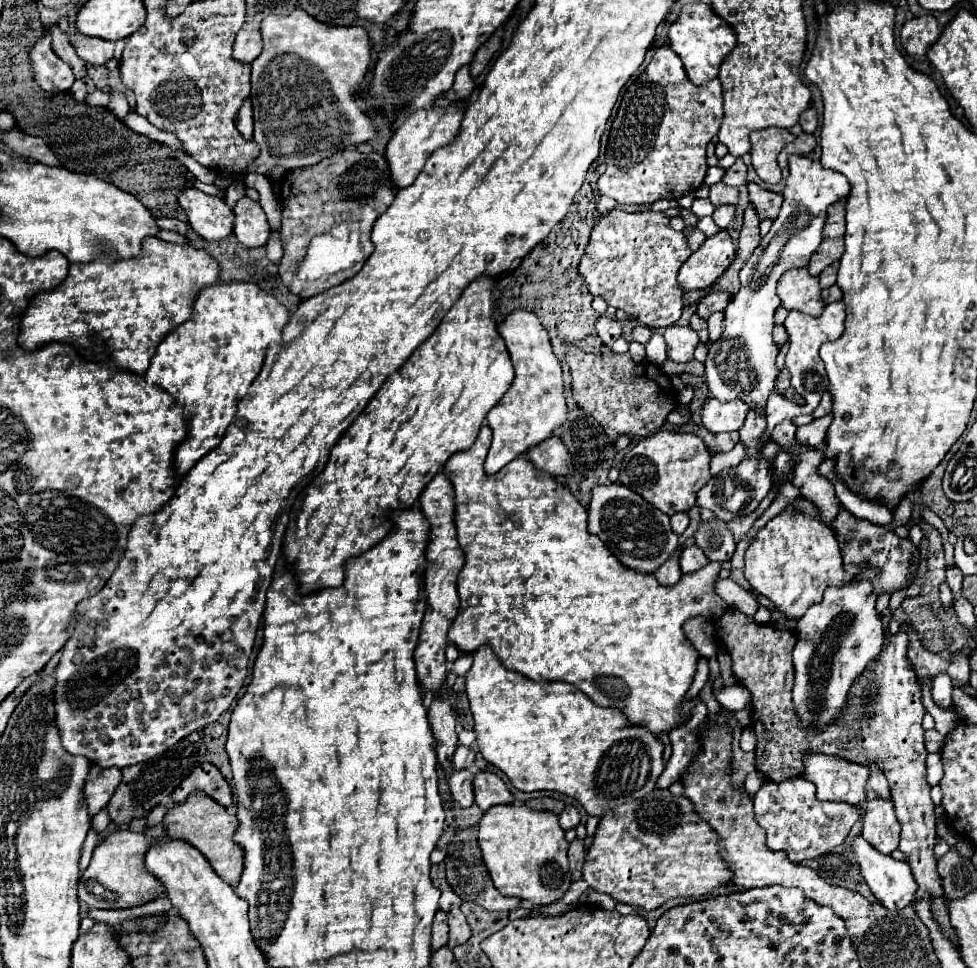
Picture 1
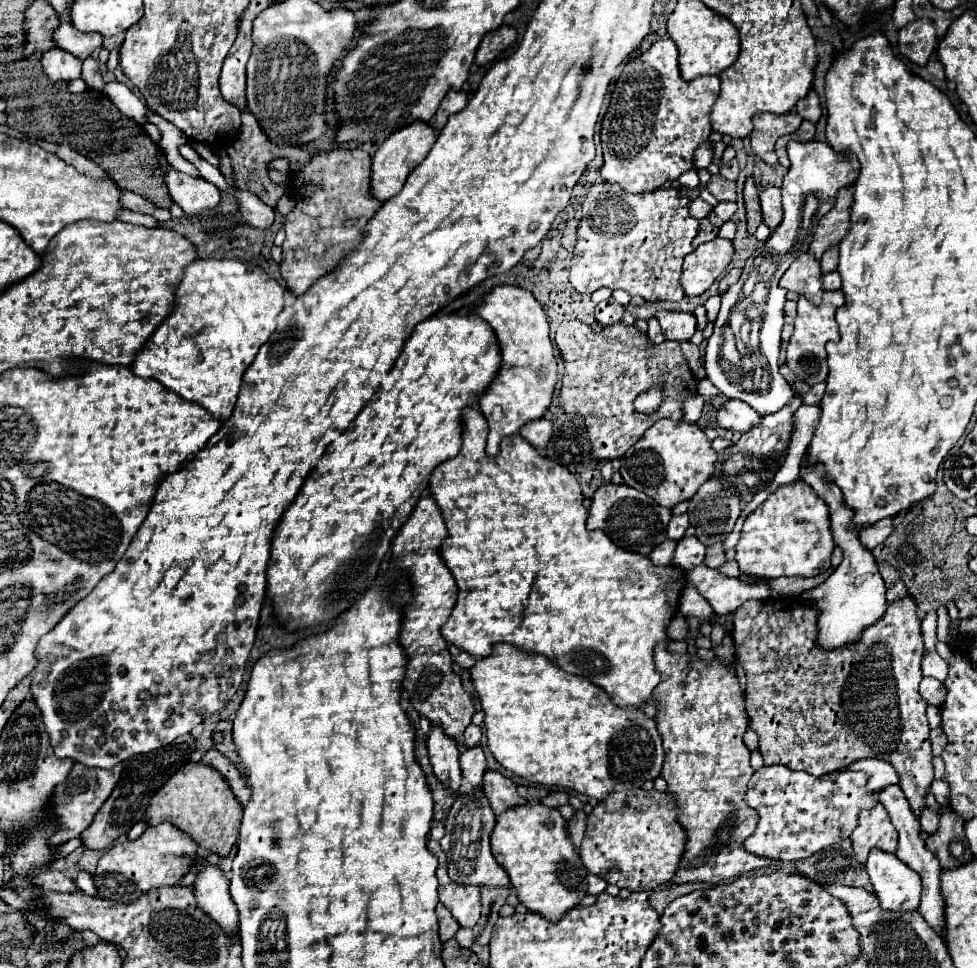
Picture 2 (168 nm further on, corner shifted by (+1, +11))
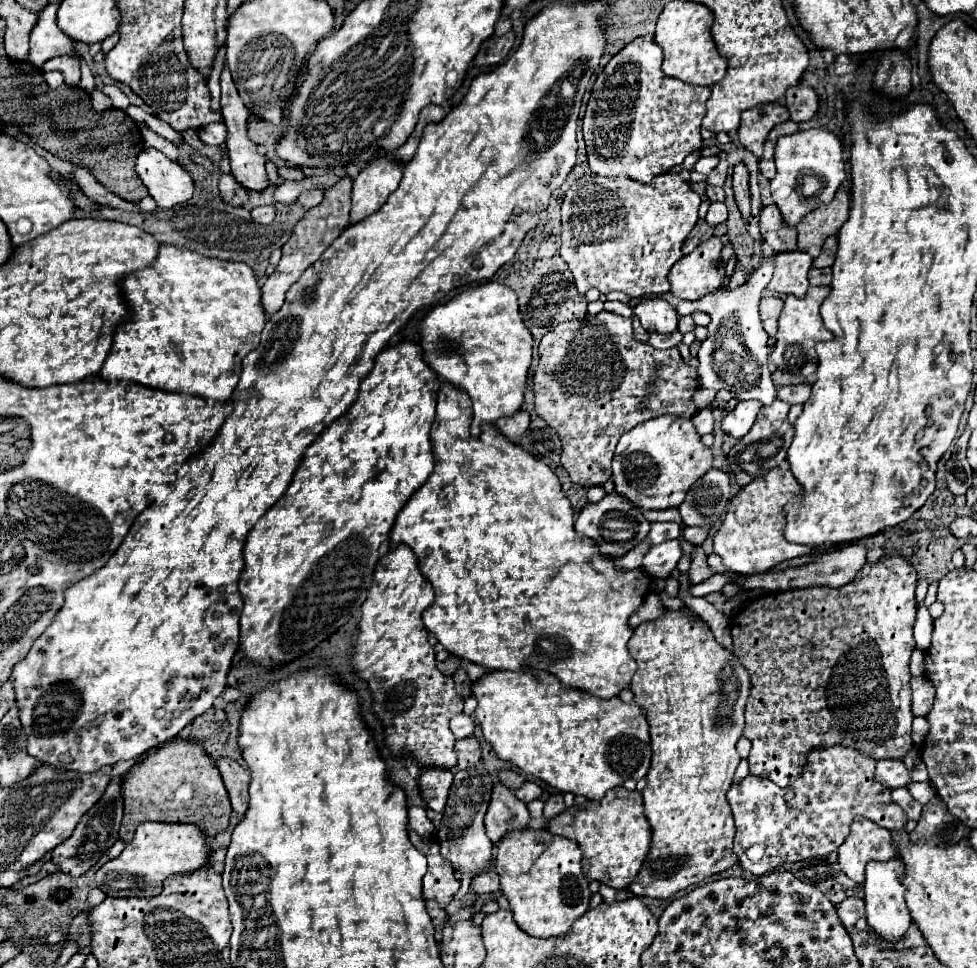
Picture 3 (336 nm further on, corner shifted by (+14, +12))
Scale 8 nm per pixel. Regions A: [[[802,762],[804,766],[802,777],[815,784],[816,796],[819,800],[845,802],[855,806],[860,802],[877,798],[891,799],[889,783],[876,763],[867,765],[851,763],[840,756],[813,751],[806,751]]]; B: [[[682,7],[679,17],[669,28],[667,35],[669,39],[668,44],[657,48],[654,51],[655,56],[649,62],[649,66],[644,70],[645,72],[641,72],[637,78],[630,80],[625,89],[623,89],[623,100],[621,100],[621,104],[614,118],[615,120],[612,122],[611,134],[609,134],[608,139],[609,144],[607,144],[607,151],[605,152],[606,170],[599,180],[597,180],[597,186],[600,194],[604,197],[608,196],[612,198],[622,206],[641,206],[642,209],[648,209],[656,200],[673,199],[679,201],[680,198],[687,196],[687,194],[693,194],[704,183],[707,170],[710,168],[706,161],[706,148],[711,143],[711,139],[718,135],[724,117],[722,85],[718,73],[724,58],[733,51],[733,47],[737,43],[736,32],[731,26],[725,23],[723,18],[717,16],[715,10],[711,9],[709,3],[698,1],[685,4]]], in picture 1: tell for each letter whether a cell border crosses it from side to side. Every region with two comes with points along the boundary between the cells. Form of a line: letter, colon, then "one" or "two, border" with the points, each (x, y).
A: two, border (866, 765), (869, 772), (865, 783), (866, 800)
B: two, border (668, 44), (680, 59), (686, 75), (693, 83), (699, 85), (712, 77), (717, 77)

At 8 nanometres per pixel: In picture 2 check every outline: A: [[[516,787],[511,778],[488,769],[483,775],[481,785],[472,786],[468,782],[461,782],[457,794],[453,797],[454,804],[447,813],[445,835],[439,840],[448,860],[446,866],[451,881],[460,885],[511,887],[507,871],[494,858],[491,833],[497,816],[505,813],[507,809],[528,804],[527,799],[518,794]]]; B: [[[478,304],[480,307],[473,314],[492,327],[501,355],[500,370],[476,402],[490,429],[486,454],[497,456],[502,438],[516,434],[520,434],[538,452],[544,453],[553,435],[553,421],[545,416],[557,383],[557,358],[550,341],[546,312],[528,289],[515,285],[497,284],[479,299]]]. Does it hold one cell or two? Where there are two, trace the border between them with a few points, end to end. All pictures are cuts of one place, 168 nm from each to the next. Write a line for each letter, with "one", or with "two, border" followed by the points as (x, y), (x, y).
A: two, border (483, 784), (482, 791), (496, 816)
B: two, border (544, 416), (542, 415), (539, 418), (526, 422), (519, 429), (519, 433)

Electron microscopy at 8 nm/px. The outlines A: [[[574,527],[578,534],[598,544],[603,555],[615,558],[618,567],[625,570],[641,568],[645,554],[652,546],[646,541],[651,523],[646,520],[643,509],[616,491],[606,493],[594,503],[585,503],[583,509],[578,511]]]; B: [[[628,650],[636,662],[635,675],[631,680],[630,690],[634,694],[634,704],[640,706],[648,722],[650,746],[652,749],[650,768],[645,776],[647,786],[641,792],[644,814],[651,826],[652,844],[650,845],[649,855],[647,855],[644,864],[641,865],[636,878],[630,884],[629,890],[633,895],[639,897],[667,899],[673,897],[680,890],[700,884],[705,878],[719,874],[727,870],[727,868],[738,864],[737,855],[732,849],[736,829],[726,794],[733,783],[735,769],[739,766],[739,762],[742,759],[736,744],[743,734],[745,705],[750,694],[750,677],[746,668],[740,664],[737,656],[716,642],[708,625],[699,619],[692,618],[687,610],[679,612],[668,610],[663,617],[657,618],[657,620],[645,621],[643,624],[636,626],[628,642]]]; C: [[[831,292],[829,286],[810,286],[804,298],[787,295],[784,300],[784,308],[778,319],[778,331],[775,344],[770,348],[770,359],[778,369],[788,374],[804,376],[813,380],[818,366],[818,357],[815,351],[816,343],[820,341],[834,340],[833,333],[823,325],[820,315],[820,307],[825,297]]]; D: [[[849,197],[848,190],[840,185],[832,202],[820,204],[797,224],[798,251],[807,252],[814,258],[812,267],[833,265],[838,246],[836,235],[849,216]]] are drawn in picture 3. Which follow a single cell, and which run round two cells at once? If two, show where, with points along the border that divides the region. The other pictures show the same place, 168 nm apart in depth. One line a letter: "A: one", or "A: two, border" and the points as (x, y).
A: two, border (645, 541), (640, 541), (617, 560)
B: one
C: one
D: two, border (835, 235), (830, 235), (822, 243), (820, 252), (814, 259)

